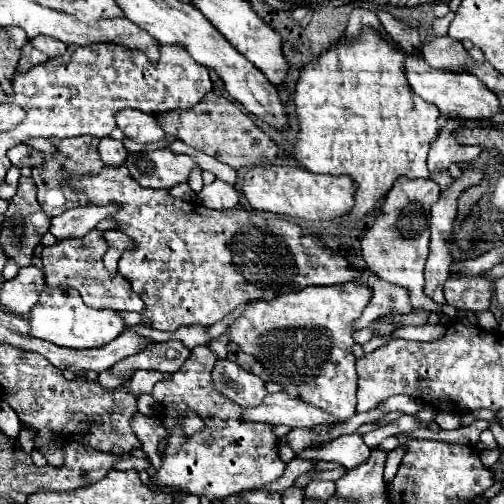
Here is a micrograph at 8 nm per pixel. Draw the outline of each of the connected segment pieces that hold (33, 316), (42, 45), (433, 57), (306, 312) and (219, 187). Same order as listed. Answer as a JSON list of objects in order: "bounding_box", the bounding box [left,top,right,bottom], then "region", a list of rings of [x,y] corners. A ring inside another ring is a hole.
[{"bounding_box":[29,286,125,348],"region":[[[45,286],[39,294],[39,302],[29,310],[29,336],[41,338],[65,348],[99,348],[117,338],[125,324],[123,318],[113,310],[95,310],[83,304],[75,288],[49,288]],[[95,344],[95,346],[91,346]]]},{"bounding_box":[31,36,67,58],"region":[[[37,36],[37,38],[31,40],[31,44],[33,44],[37,50],[41,50],[43,54],[47,54],[49,58],[63,56],[65,50],[67,50],[67,46],[65,46],[61,40],[53,38],[53,36]]]},{"bounding_box":[421,36,473,70],"region":[[[449,36],[435,38],[427,44],[423,44],[421,54],[427,64],[431,64],[435,68],[443,68],[443,70],[451,70],[451,64],[473,64],[473,60],[469,58],[463,44]]]},{"bounding_box":[225,282,371,440],"region":[[[361,282],[309,286],[273,300],[247,302],[243,314],[225,334],[243,352],[255,356],[285,394],[297,396],[337,418],[335,424],[313,426],[311,432],[329,440],[329,430],[347,422],[357,408],[357,370],[351,354],[351,322],[357,320],[371,298],[371,288]]]},{"bounding_box":[197,178,239,210],"region":[[[219,178],[213,184],[203,186],[203,190],[197,196],[199,196],[199,202],[203,206],[215,208],[215,210],[239,206],[239,194],[235,192],[235,188],[223,180],[219,180]]]}]

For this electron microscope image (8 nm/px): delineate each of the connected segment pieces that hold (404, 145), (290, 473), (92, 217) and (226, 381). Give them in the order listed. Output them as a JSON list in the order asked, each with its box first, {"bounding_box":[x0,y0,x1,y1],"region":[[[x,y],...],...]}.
[{"bounding_box":[295,32,439,222],"region":[[[363,32],[355,44],[339,42],[331,46],[331,50],[319,60],[305,64],[295,88],[295,112],[299,120],[295,160],[311,172],[333,176],[347,174],[355,182],[355,206],[337,220],[357,222],[373,214],[377,204],[391,190],[393,182],[401,176],[411,180],[429,178],[427,154],[431,140],[439,132],[439,110],[407,88],[403,54],[395,52],[395,48],[391,48],[387,42],[379,40],[375,32]]]},{"bounding_box":[255,458,313,492],"region":[[[293,458],[287,466],[285,466],[285,472],[279,480],[271,482],[271,484],[265,484],[261,488],[255,488],[255,490],[273,490],[273,492],[283,492],[287,490],[289,486],[293,486],[293,482],[297,480],[299,474],[307,472],[313,468],[313,460],[301,460],[301,458]]]},{"bounding_box":[49,206,115,240],"region":[[[81,206],[71,208],[51,220],[49,232],[61,240],[61,238],[81,238],[87,232],[91,232],[107,214],[115,212],[115,208],[103,208],[103,206]]]},{"bounding_box":[211,358,267,406],"region":[[[227,358],[215,362],[211,378],[213,378],[213,388],[231,402],[237,402],[239,406],[261,404],[263,396],[267,396],[261,378],[245,372]]]}]

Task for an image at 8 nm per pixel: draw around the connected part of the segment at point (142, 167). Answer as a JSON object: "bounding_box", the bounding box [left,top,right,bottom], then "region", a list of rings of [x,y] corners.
{"bounding_box":[125,148,197,188],"region":[[[167,148],[151,150],[151,152],[135,152],[127,154],[125,166],[131,176],[143,188],[173,188],[179,182],[187,182],[189,170],[197,164],[191,156],[173,154]]]}

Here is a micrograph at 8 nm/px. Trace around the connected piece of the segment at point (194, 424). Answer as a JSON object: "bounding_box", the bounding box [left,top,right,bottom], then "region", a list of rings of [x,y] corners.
{"bounding_box":[183,412,203,434],"region":[[[187,412],[185,420],[183,420],[183,430],[185,430],[185,434],[195,434],[195,432],[203,430],[203,420],[195,412]]]}

